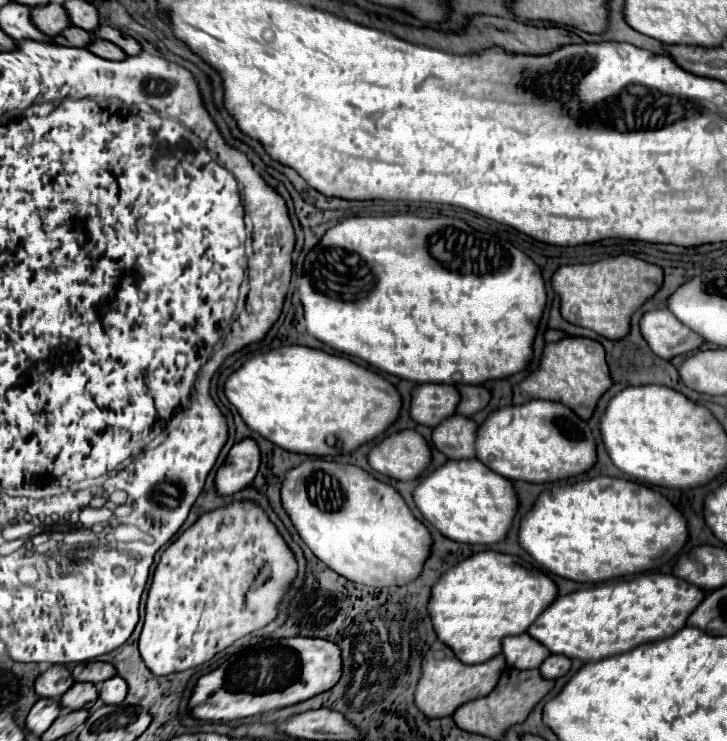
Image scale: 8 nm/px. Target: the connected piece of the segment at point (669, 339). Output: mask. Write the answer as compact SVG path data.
M668 309L646 313L640 321L640 331L650 349L662 359L698 351L706 343L698 333L692 333L684 323L676 321Z

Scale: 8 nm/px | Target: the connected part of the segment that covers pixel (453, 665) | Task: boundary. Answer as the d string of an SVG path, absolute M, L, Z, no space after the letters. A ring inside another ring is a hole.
M434 641L422 661L422 677L416 687L416 707L426 717L432 717L432 719L454 715L454 711L460 705L474 701L478 697L486 697L496 687L504 667L506 667L504 655L496 655L490 661L478 663L478 665L460 663L460 659L452 653L452 649L448 649L448 645Z

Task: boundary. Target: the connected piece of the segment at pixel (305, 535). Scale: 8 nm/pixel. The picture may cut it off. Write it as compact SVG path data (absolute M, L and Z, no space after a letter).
M310 459L288 471L282 485L282 503L294 527L314 555L324 561L338 575L368 587L408 585L420 577L420 569L432 551L432 535L428 527L418 521L404 497L388 483L376 479L356 465L344 465L326 459Z

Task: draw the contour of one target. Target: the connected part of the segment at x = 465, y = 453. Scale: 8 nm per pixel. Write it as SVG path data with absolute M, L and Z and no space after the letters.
M452 415L434 429L432 441L448 459L474 459L478 423L464 415Z

